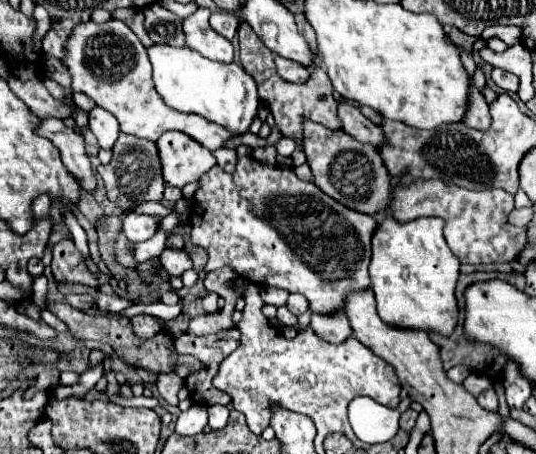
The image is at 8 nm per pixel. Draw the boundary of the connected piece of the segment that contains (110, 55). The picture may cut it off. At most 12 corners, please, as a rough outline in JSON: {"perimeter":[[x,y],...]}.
{"perimeter":[[119,18],[77,24],[65,42],[73,92],[157,140],[211,152],[237,138],[161,100],[147,50]]}

